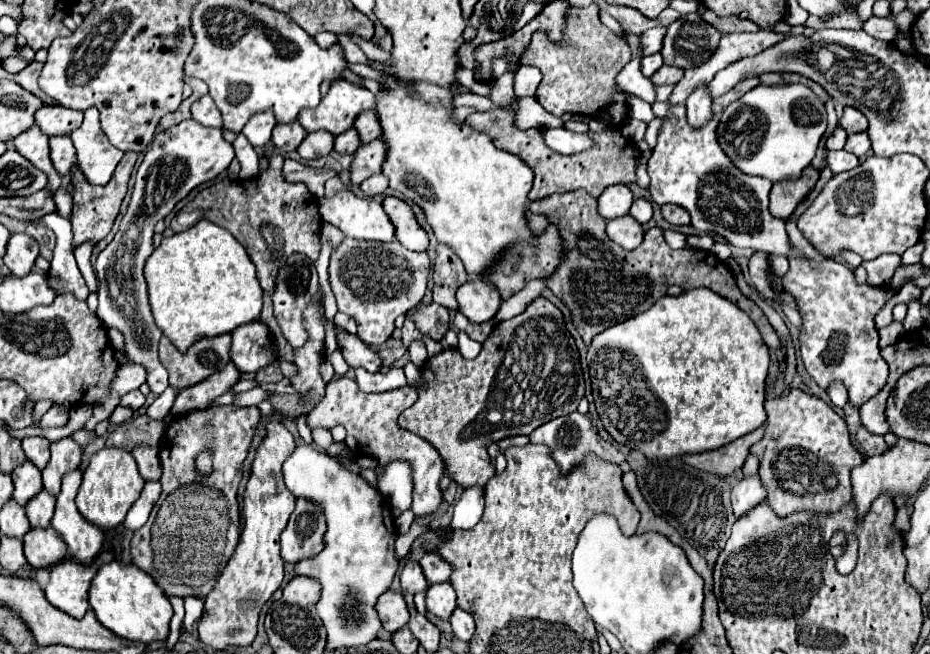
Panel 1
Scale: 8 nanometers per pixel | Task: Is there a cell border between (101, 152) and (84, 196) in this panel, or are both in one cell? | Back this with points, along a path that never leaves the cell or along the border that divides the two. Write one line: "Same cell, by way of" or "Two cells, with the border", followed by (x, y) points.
Two cells, with the border (78, 166), (83, 172), (85, 179), (91, 185), (107, 185), (119, 161), (123, 158), (124, 152)

